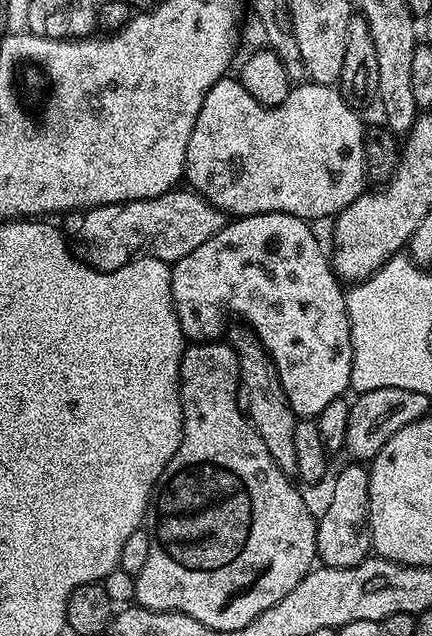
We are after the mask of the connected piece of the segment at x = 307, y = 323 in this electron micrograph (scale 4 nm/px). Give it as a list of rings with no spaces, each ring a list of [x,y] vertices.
[[[260,213],[230,220],[195,251],[174,262],[169,274],[171,299],[179,327],[186,338],[193,343],[218,340],[226,324],[225,316],[234,313],[237,316],[234,318],[252,328],[275,367],[282,373],[285,394],[298,418],[317,418],[327,403],[350,388],[353,348],[346,290],[333,271],[326,248],[312,234],[310,222],[286,213]]]

